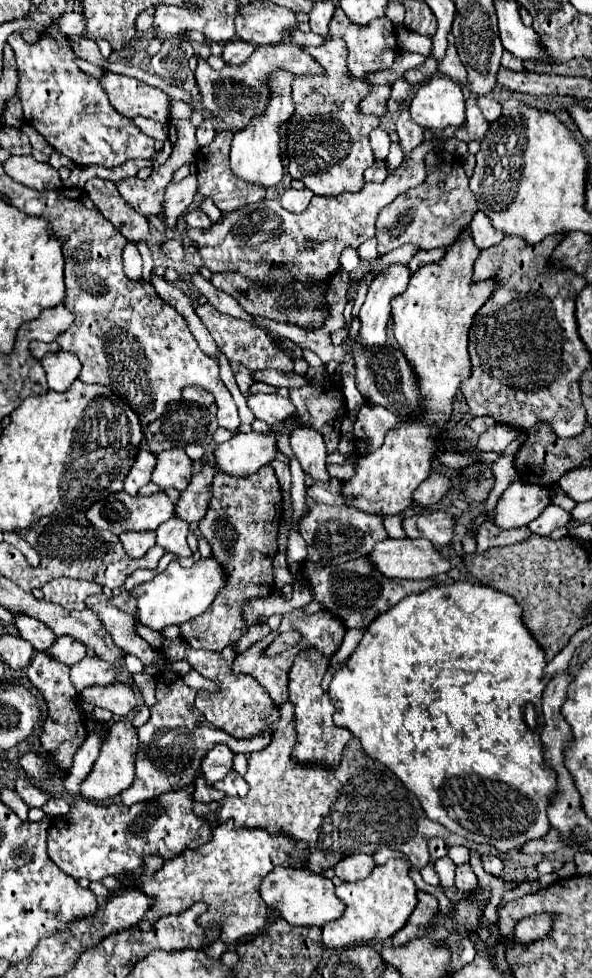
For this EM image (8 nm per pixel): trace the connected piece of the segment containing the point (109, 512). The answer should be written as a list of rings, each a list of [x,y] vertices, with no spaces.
[[[115,492],[115,494],[109,494],[103,500],[97,500],[87,510],[87,518],[93,526],[111,530],[113,534],[119,536],[125,530],[135,530],[135,532],[157,530],[159,524],[163,524],[165,520],[169,520],[173,516],[173,512],[175,512],[175,506],[173,506],[173,502],[169,500],[169,496],[165,492],[157,492],[153,496],[139,496],[139,494],[131,496],[127,492]]]

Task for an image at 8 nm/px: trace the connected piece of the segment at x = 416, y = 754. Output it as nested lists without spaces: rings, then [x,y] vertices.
[[[453,582],[449,586],[433,586],[427,592],[411,594],[403,598],[395,608],[379,614],[367,628],[365,636],[361,638],[355,652],[349,656],[343,668],[339,668],[331,680],[329,696],[335,706],[333,722],[339,728],[351,730],[353,736],[361,740],[363,750],[373,760],[379,760],[383,766],[391,768],[403,784],[419,798],[425,814],[449,828],[451,832],[473,840],[495,846],[499,852],[509,852],[523,846],[527,840],[541,838],[549,832],[549,820],[545,814],[547,796],[555,790],[555,776],[553,770],[543,762],[543,744],[539,740],[545,720],[541,712],[541,694],[545,688],[545,654],[541,646],[533,640],[529,630],[523,626],[521,620],[521,606],[505,592],[483,586],[479,582]]]

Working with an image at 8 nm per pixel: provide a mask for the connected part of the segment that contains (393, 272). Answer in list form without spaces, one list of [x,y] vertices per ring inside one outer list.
[[[393,264],[383,276],[377,276],[367,292],[367,298],[359,310],[361,330],[359,338],[365,348],[385,344],[385,326],[391,316],[391,300],[399,292],[407,290],[409,268],[403,264]]]

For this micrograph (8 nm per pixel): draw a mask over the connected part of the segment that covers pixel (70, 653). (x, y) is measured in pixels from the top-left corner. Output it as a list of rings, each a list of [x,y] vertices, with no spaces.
[[[59,636],[47,652],[55,660],[59,660],[67,666],[73,666],[75,662],[81,662],[87,656],[87,650],[83,648],[83,644],[79,644],[79,640],[71,640],[71,636]]]

